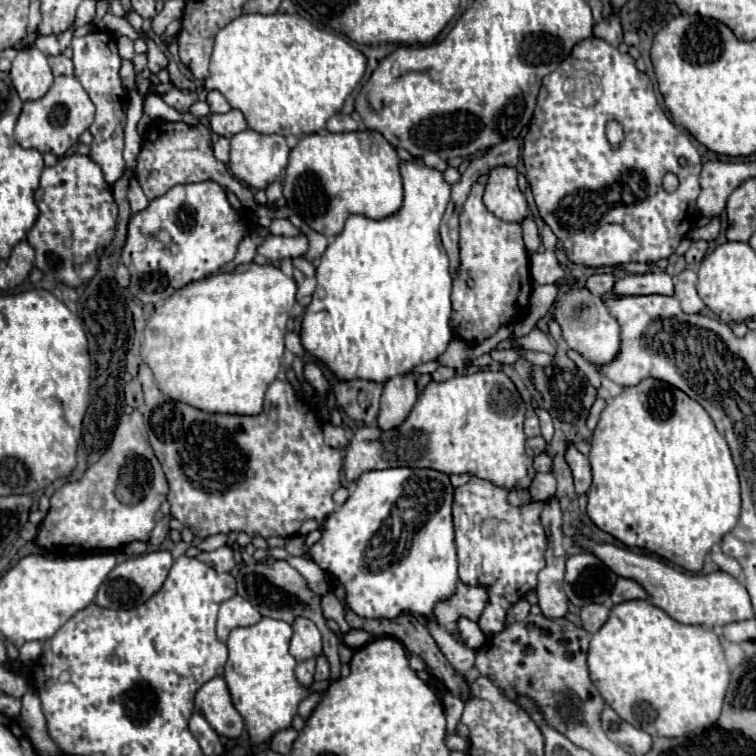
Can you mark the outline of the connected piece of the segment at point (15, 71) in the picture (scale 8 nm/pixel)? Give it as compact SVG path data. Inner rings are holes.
M37 47L21 49L13 59L9 75L21 101L41 99L53 83L53 73L49 69L47 57Z

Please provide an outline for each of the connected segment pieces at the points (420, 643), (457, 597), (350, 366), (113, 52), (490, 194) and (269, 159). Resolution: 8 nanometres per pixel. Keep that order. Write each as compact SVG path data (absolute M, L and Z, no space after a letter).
M325 571L325 579L327 579L327 585L329 585L329 591L343 603L343 607L345 607L345 619L347 619L349 627L353 627L353 629L365 629L365 631L371 633L373 637L395 637L395 639L399 639L409 653L415 653L415 655L423 657L423 661L425 661L425 663L429 665L429 669L431 669L431 675L437 677L437 679L441 679L453 695L459 695L463 701L467 699L467 695L469 695L469 685L467 685L465 679L449 665L447 657L445 657L445 655L441 653L441 649L437 647L437 643L435 643L435 639L431 637L429 629L427 629L413 613L401 613L401 615L395 617L395 619L367 619L367 617L359 617L359 615L355 615L355 613L345 605L345 589L343 589L343 585L339 583L339 579L335 579L335 577L333 577L331 573L327 573L327 571Z
M457 581L457 591L445 601L439 601L433 609L433 617L439 625L443 625L453 637L457 637L457 623L461 617L471 621L479 621L485 605L489 601L487 585L467 585Z
M413 157L409 161L403 161L401 163L401 179L403 179L403 205L397 213L385 217L385 219L369 219L369 217L363 217L363 215L351 215L345 223L345 229L329 243L329 247L325 249L325 253L321 255L321 263L317 265L317 273L315 273L315 279L317 279L317 289L313 291L313 297L311 297L311 303L305 311L305 317L303 317L303 329L301 329L301 343L305 347L307 353L311 353L313 357L321 359L337 377L345 379L345 381L353 381L353 379L369 379L369 381L387 381L395 375L403 375L403 373L409 373L413 367L421 365L421 363L427 363L427 361L435 361L449 345L453 333L451 333L451 327L449 327L449 319L451 319L451 275L449 275L449 259L447 259L447 253L445 253L445 247L441 243L441 237L439 237L439 223L441 223L441 217L445 213L445 207L451 199L451 185L443 179L443 173L433 169L433 167L427 167L423 163L423 157Z
M91 31L83 37L75 37L71 43L73 49L73 65L75 65L75 77L81 81L83 89L89 93L91 101L97 107L97 115L93 125L89 127L93 135L89 159L95 161L109 185L113 185L117 179L123 177L125 161L123 161L123 127L125 127L125 109L127 109L127 89L121 83L119 67L123 59L117 51L117 41L105 31Z
M497 167L489 173L483 203L495 217L507 223L523 223L523 219L531 217L527 199L517 185L517 171L513 167Z
M245 129L231 137L229 169L235 175L235 179L239 179L249 187L265 189L269 183L281 179L283 169L287 167L287 159L289 159L289 147L283 135L261 135L253 129Z

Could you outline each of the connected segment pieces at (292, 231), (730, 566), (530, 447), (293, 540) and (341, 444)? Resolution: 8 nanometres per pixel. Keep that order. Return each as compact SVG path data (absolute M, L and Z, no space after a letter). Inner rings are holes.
M273 219L269 225L269 231L273 235L289 235L289 237L301 235L301 229L297 229L288 219Z
M713 553L711 557L713 557L713 561L715 561L723 571L727 571L729 575L735 575L735 577L741 575L741 565L737 563L737 559L733 559L733 557L725 555L725 553Z
M542 436L529 438L526 441L526 452L529 456L535 457L543 452L547 447L547 444Z
M303 535L287 537L285 539L285 549L287 549L287 553L297 555L297 557L309 557L309 549L305 547L305 537Z
M327 423L325 429L323 429L323 433L325 433L325 439L327 439L327 445L331 445L335 449L345 449L347 443L349 443L343 427L337 427L337 425Z

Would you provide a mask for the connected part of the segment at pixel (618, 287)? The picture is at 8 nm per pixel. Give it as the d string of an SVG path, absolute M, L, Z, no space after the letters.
M647 271L641 275L627 275L613 287L615 295L673 295L673 279L665 271Z

